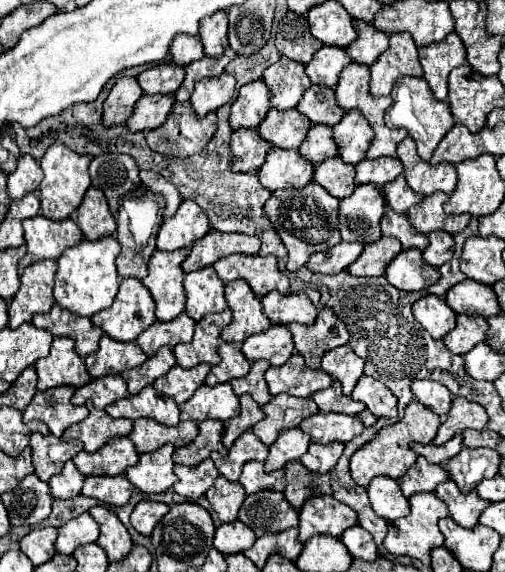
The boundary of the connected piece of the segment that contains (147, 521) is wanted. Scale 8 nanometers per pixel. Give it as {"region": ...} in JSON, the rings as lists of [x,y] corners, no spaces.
{"region":[[[139,501],[131,513],[131,525],[141,533],[141,535],[151,535],[153,525],[161,521],[163,515],[169,513],[169,505],[157,503],[157,501]]]}

